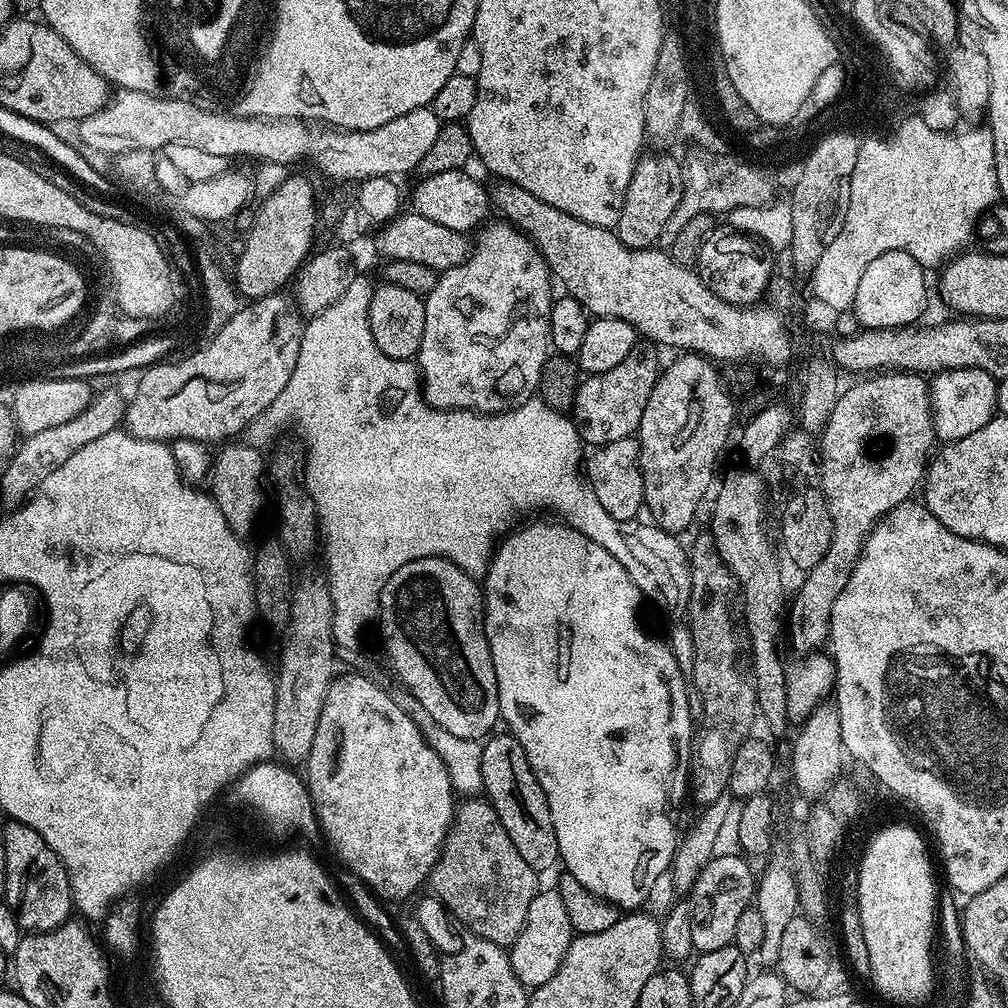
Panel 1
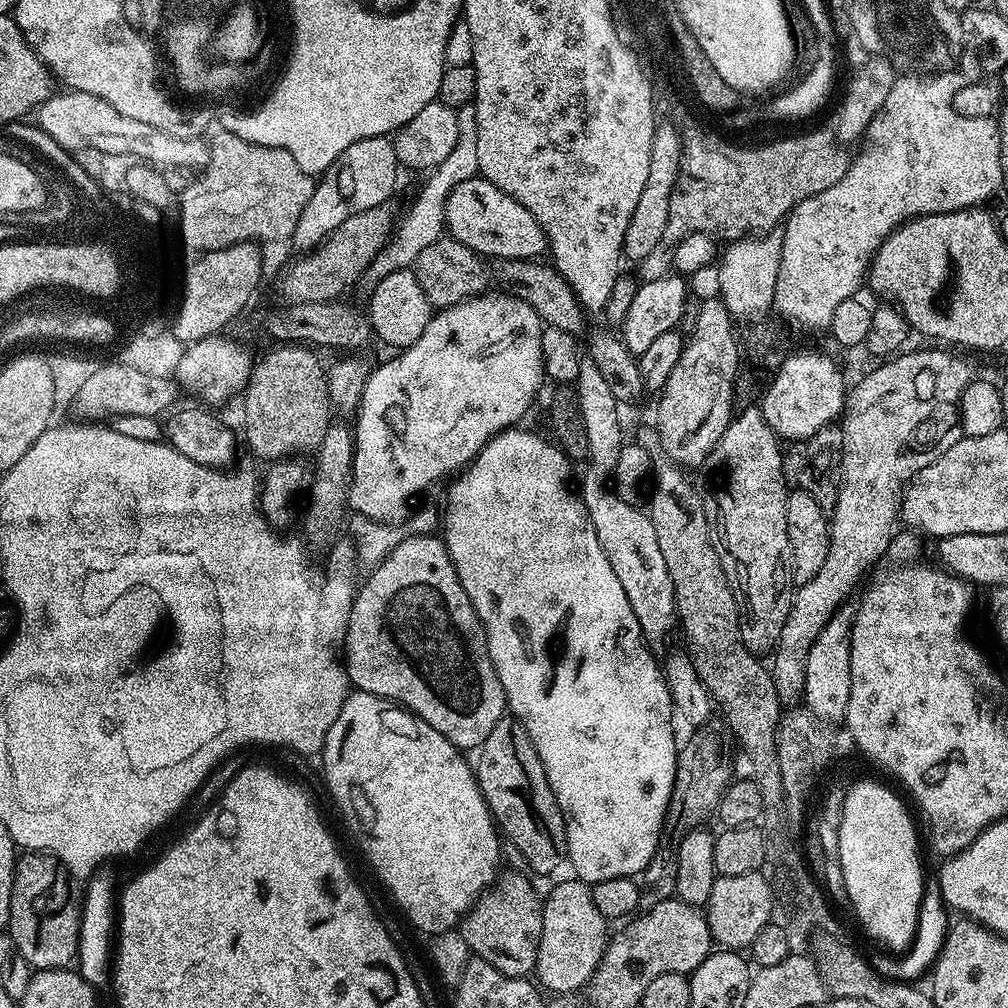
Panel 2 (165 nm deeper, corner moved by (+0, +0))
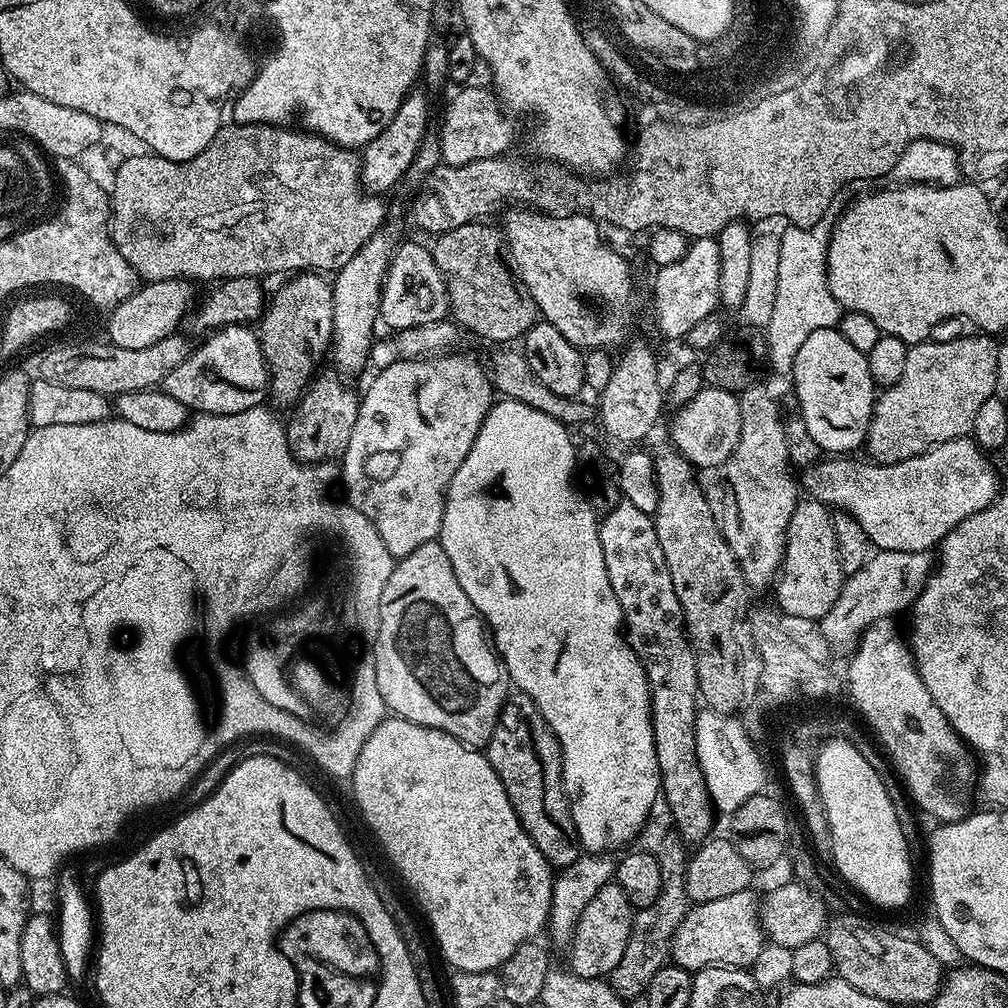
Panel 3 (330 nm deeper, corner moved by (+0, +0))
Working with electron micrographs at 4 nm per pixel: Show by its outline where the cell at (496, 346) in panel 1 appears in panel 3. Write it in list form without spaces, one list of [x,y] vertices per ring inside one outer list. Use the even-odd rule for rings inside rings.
[[[460,351],[419,360],[398,358],[390,366],[379,369],[360,396],[358,422],[354,422],[350,446],[346,446],[342,457],[343,495],[374,522],[378,538],[386,542],[386,550],[397,558],[414,554],[418,546],[439,537],[444,493],[458,466],[466,462],[466,454],[470,454],[470,446],[474,446],[474,438],[478,438],[478,430],[494,403],[489,373],[484,373],[483,366],[474,357]]]

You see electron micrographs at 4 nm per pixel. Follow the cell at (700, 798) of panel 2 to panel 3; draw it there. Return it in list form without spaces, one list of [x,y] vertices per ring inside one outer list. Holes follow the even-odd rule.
[[[671,835],[662,837],[660,845],[655,845],[654,848],[658,858],[658,871],[661,875],[658,898],[654,898],[651,906],[639,909],[635,913],[630,930],[630,942],[626,942],[626,954],[622,954],[622,962],[614,966],[610,977],[613,991],[621,998],[640,998],[647,993],[650,978],[654,978],[654,974],[658,974],[658,970],[664,967],[669,959],[674,930],[678,928],[690,907],[684,877],[688,869],[689,853],[684,852],[685,845],[679,835]]]

